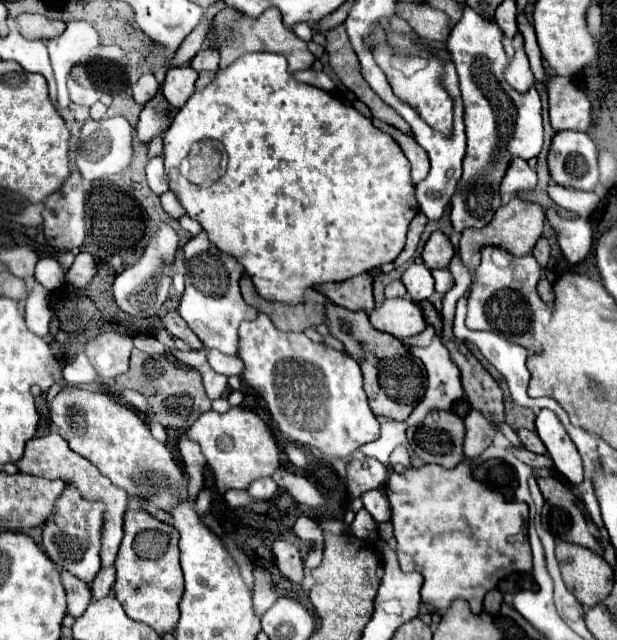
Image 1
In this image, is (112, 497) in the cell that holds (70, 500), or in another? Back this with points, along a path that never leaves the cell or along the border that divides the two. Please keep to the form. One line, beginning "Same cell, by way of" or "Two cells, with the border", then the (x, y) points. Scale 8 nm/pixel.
Two cells, with the border (66, 484), (72, 485), (74, 486), (74, 488), (77, 488), (78, 492), (81, 494), (81, 497), (84, 500), (104, 504), (100, 552), (102, 567)

